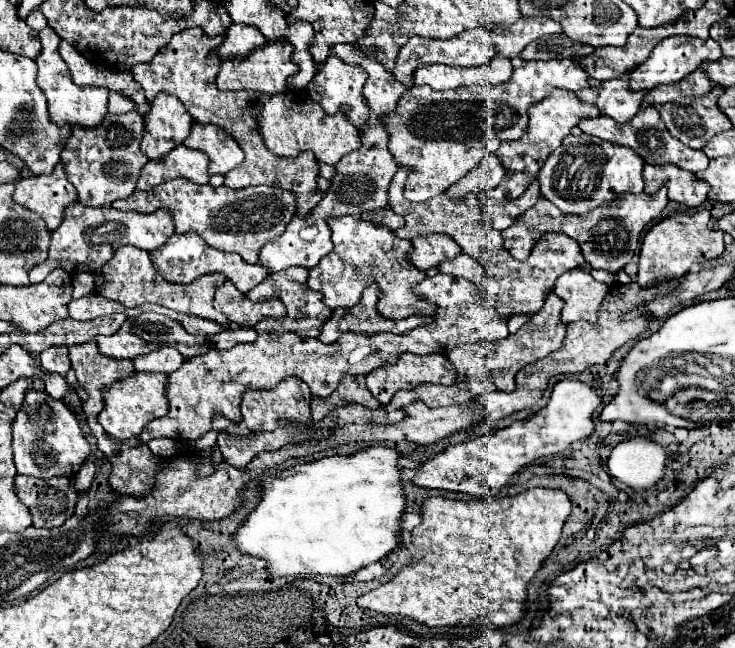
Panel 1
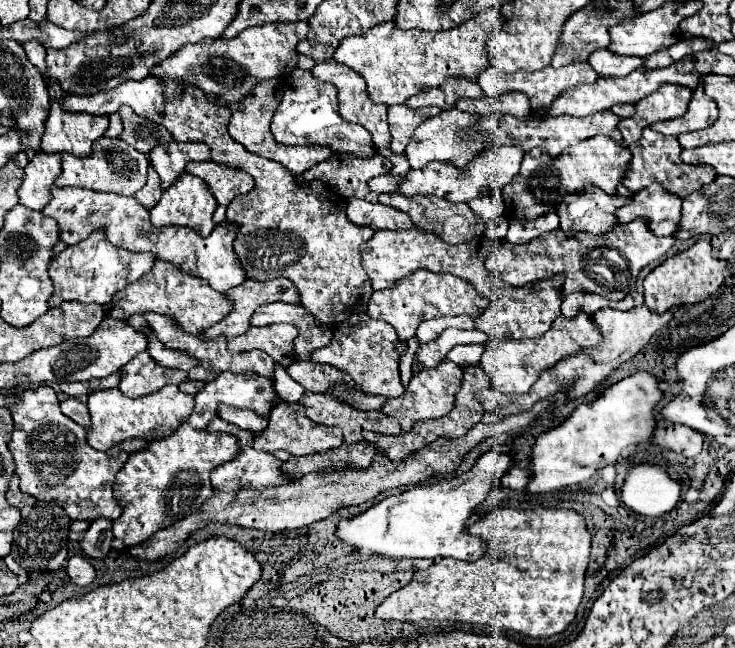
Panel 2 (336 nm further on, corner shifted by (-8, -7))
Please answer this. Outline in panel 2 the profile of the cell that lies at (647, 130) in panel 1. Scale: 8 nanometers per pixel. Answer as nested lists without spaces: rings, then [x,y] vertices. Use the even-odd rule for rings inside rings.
[[[644,128],[642,138],[630,146],[632,152],[632,164],[628,170],[628,176],[624,178],[624,186],[632,192],[640,192],[652,182],[660,182],[662,188],[674,196],[686,198],[688,194],[700,190],[702,186],[714,182],[716,170],[706,164],[686,164],[680,160],[680,144],[672,136],[660,136],[660,132],[652,128]]]

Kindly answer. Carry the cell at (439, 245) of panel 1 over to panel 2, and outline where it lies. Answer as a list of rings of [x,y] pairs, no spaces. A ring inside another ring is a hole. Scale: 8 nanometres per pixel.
[[[428,270],[414,272],[412,276],[402,279],[400,286],[388,290],[374,291],[368,302],[368,316],[374,320],[384,320],[394,326],[400,340],[410,340],[416,334],[420,322],[438,318],[438,316],[480,316],[488,306],[488,300],[482,298],[472,284],[460,280],[454,274],[434,274]]]

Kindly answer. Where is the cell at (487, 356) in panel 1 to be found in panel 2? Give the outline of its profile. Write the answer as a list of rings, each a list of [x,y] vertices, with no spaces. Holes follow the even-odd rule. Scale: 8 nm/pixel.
[[[580,312],[574,318],[558,316],[552,328],[540,336],[540,338],[530,338],[530,340],[488,340],[486,350],[482,354],[480,366],[486,370],[486,374],[492,380],[492,386],[500,392],[506,394],[526,394],[532,384],[540,378],[540,374],[552,364],[560,362],[564,356],[576,354],[580,350],[592,348],[602,340],[600,330],[596,330],[594,322],[590,316]]]

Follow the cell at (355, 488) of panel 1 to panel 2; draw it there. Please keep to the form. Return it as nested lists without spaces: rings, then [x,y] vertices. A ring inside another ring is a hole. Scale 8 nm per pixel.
[[[486,452],[478,458],[478,464],[456,478],[448,478],[436,484],[414,486],[412,490],[388,496],[374,504],[356,518],[340,520],[338,538],[354,544],[360,552],[374,552],[388,558],[460,558],[478,560],[486,554],[488,544],[484,538],[472,536],[466,530],[466,520],[472,516],[486,496],[500,484],[502,476],[510,470],[512,458],[502,452]]]

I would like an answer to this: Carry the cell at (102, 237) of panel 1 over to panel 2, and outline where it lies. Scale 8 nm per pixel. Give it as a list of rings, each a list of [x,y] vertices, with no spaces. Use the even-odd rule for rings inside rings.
[[[92,232],[86,240],[80,244],[68,246],[60,256],[56,256],[50,266],[48,274],[54,284],[54,294],[50,298],[50,306],[58,306],[66,300],[78,300],[78,302],[94,302],[94,304],[108,304],[112,296],[126,288],[128,284],[136,282],[142,274],[146,274],[154,264],[154,256],[140,254],[140,252],[124,252],[122,248],[116,248],[108,244],[104,232]]]

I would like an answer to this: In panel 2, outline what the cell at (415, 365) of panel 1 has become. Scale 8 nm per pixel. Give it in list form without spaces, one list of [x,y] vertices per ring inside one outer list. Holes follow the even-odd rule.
[[[442,360],[436,368],[426,368],[420,374],[412,376],[410,386],[406,388],[404,396],[388,400],[382,406],[382,414],[396,418],[402,426],[402,432],[410,432],[412,426],[422,420],[446,416],[454,408],[454,398],[460,390],[460,384],[462,384],[462,368],[450,360]]]

